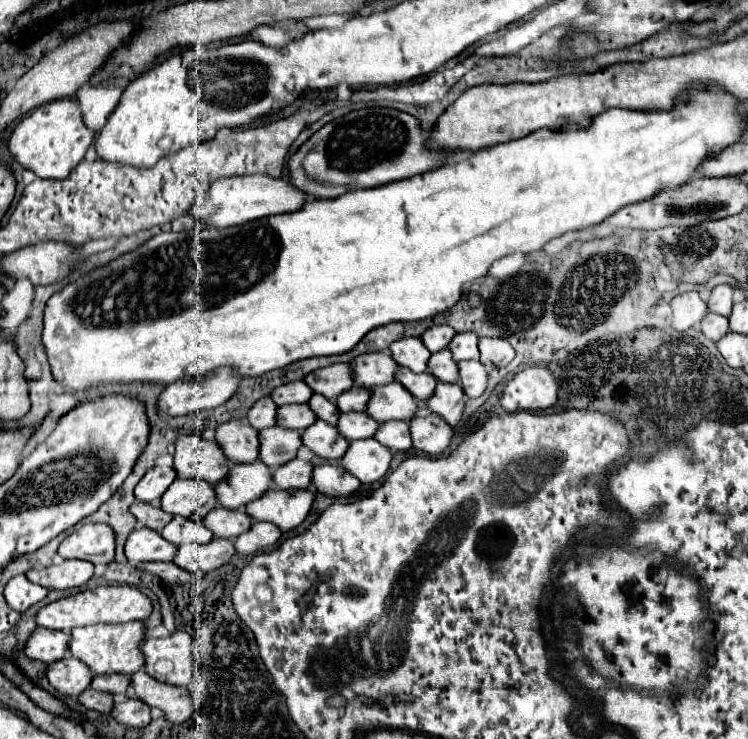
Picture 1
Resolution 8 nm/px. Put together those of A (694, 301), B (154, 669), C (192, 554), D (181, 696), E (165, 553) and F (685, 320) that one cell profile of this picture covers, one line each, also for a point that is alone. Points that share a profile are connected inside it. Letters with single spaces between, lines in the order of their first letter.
A F
B
C
D
E

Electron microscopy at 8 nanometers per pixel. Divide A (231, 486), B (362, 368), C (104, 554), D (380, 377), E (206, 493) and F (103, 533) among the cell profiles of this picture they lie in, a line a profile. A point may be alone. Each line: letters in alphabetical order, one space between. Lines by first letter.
A
B D
C F
E

